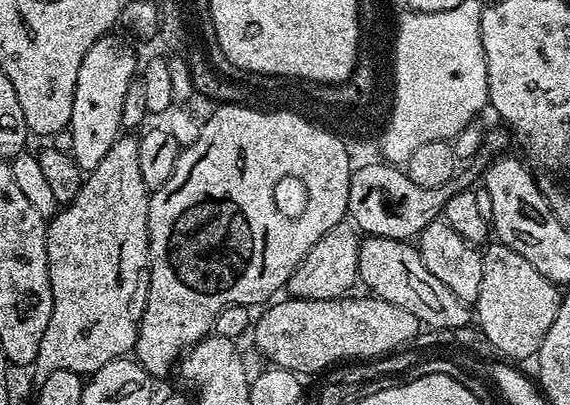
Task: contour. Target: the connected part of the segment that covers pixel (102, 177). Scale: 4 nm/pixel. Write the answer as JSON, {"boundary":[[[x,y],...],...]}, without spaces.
{"boundary":[[[120,135],[115,140],[113,147],[109,147],[105,159],[97,163],[95,169],[90,170],[84,176],[83,186],[77,191],[77,195],[68,205],[62,206],[55,216],[47,221],[47,242],[45,251],[47,252],[47,266],[49,267],[49,283],[53,291],[53,315],[49,315],[49,327],[45,327],[45,335],[41,335],[41,347],[37,351],[37,359],[33,366],[36,378],[42,379],[49,376],[53,371],[73,371],[80,375],[92,375],[107,363],[113,360],[126,358],[134,350],[135,340],[139,334],[136,314],[131,314],[131,300],[135,297],[135,292],[140,292],[139,276],[144,276],[149,265],[149,242],[147,239],[147,228],[149,227],[149,203],[151,193],[145,187],[145,178],[141,176],[141,166],[137,151],[139,150],[139,137],[135,135]]]}

